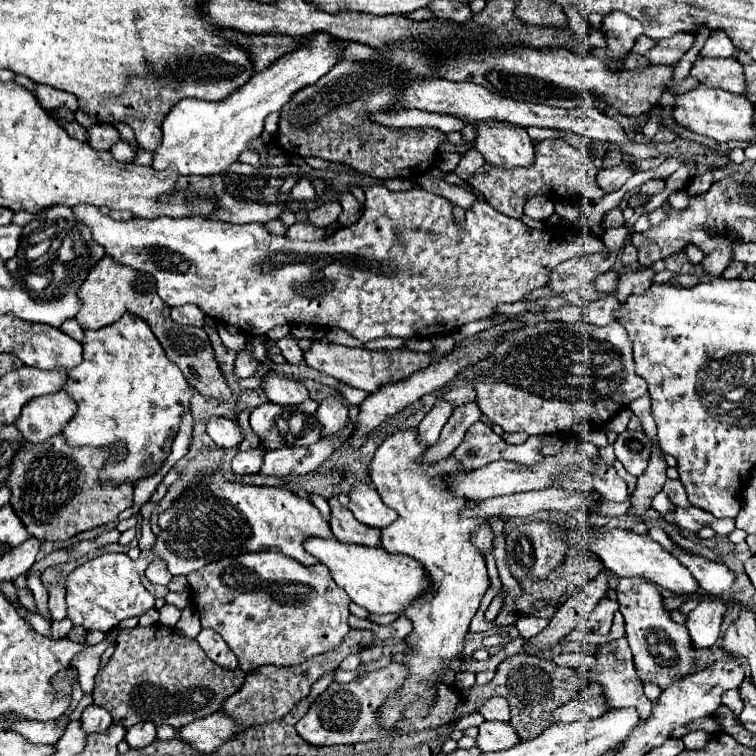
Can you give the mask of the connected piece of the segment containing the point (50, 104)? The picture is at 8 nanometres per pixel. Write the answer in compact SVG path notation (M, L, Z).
M36 85L34 97L38 99L38 103L40 103L40 107L44 111L54 111L58 107L68 107L70 111L78 109L78 101L76 101L76 97L72 93L58 91L58 89L48 87L48 85Z

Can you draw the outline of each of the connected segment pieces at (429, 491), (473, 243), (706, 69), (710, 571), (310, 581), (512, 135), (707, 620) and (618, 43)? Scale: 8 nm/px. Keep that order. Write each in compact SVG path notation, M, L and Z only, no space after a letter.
M416 429L396 431L382 441L368 467L380 497L398 513L398 519L382 529L382 549L388 553L404 553L420 561L432 579L434 589L434 593L430 591L424 601L416 601L416 605L404 613L414 625L408 635L408 645L412 647L412 651L408 651L410 661L404 663L408 667L408 679L400 693L380 709L380 725L384 729L390 729L404 717L408 701L434 697L432 685L438 681L438 673L448 669L452 659L462 657L470 621L490 587L484 555L470 541L476 527L490 525L490 517L462 517L468 499L450 493L446 489L446 477L466 473L466 469L460 469L460 463L454 457L440 463L420 463L426 449L428 447L418 441Z
M368 185L368 189L364 189L366 193L366 201L364 201L364 213L362 217L350 225L350 227L340 227L336 231L336 235L330 235L326 239L320 241L290 241L286 237L274 237L270 235L264 225L256 225L256 223L248 223L248 225L234 225L234 223L224 223L224 221L216 221L216 219L204 219L204 217L184 217L184 219L172 219L172 217L156 217L156 219L130 219L130 221L114 221L112 217L104 215L100 209L92 207L92 205L76 205L72 211L76 215L76 219L84 225L90 227L92 231L92 239L96 243L100 243L104 247L104 251L118 263L122 265L130 265L134 269L146 271L150 275L156 277L156 287L158 287L158 295L166 301L166 305L170 307L180 307L180 305L188 305L194 303L198 305L204 315L218 319L220 323L228 323L238 327L244 335L248 337L256 337L256 335L264 335L268 333L272 327L276 325L312 325L312 327L340 327L344 331L348 331L352 337L360 339L362 343L368 343L372 339L380 339L380 337L402 337L402 339L410 339L410 337L432 337L432 335L446 335L452 333L454 329L460 329L462 325L470 323L470 321L478 321L478 319L486 319L494 313L494 305L496 303L514 303L514 301L522 301L530 291L544 287L544 283L548 281L552 269L570 259L576 257L580 253L598 253L602 251L602 241L596 239L594 235L572 235L572 237L558 237L556 233L550 231L536 231L526 227L520 219L512 219L506 215L500 215L498 211L494 211L484 199L476 199L472 203L470 209L466 209L466 217L460 225L454 223L452 217L452 205L448 199L428 193L422 187L410 189L410 191L390 191L384 185Z
M698 57L690 75L708 87L718 87L736 95L742 95L746 89L742 65L734 57L728 59Z
M652 527L650 529L650 537L654 541L658 541L666 551L670 551L678 561L684 563L684 567L694 575L694 579L698 581L698 585L712 593L712 595L718 595L718 593L734 593L734 583L736 583L736 577L734 573L726 567L726 565L720 565L720 563L714 563L714 561L708 561L708 559L702 559L702 557L692 557L690 553L682 551L680 547L676 547L670 537Z
M260 551L208 563L198 571L188 573L186 579L192 589L192 601L200 611L202 627L210 627L222 635L238 657L240 669L246 673L260 665L298 665L314 655L338 647L342 637L350 631L346 621L350 615L350 597L334 583L330 571L322 563L304 567L280 551Z
M472 121L476 127L474 147L484 155L486 163L500 167L528 167L534 161L534 143L526 129L508 121Z
M708 597L708 599L702 599L700 605L688 615L686 627L698 649L708 649L716 643L720 635L720 625L724 621L724 615L730 603L736 603L736 599L734 597L718 597L718 599Z
M610 13L602 21L602 33L606 37L606 55L612 61L622 61L632 49L636 37L642 35L642 23L626 13Z

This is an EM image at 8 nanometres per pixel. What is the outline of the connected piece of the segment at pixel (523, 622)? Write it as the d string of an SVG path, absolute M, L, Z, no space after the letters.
M520 615L516 621L516 627L524 639L530 639L548 627L548 619L534 617L534 615Z

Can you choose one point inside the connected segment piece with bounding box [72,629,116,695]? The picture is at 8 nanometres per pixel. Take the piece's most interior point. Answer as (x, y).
(87, 662)

